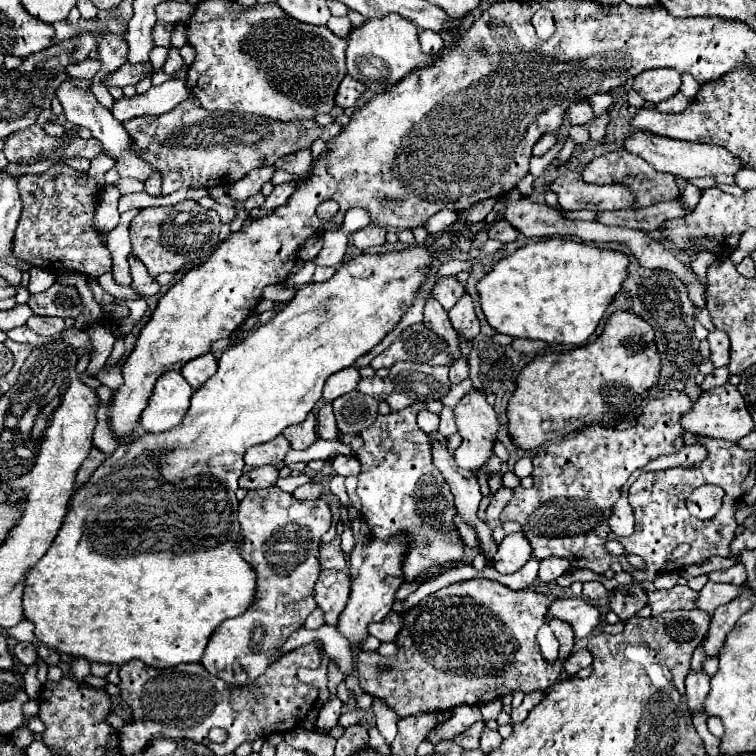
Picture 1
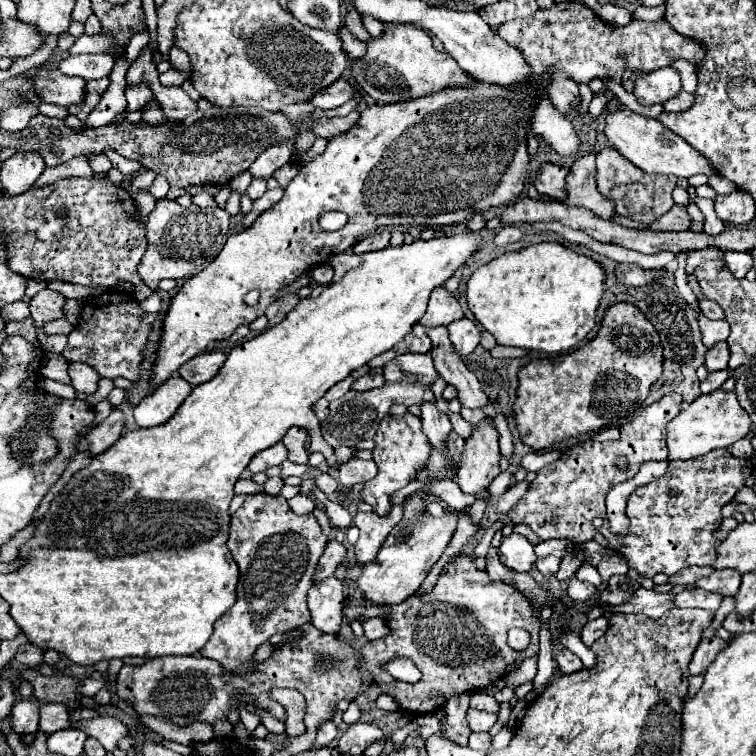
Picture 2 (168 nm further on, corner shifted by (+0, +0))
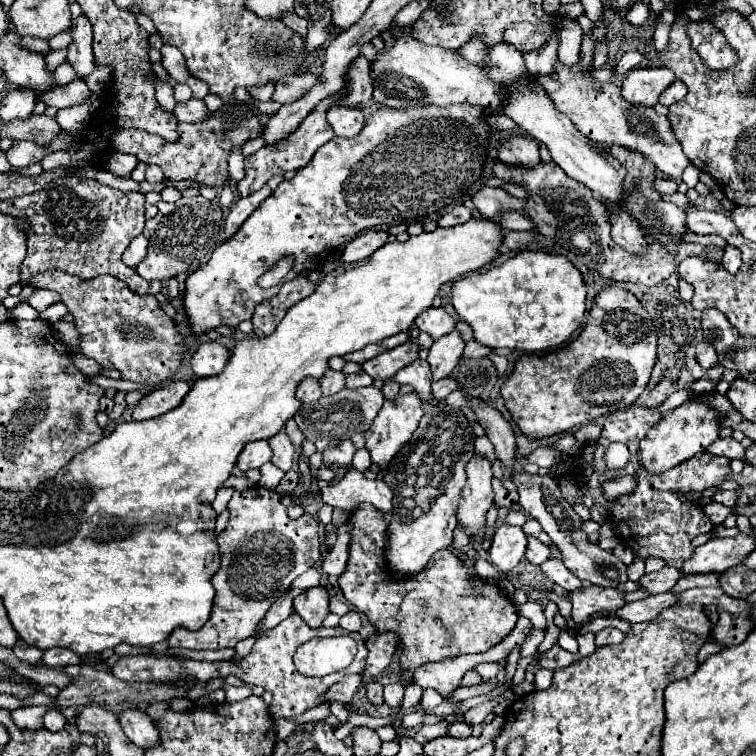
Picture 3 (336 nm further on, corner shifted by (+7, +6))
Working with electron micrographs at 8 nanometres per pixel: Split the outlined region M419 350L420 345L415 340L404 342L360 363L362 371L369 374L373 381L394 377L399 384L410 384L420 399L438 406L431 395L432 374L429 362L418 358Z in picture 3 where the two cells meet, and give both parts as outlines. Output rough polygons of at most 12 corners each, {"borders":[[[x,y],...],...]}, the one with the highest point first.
{"borders":[[[407,341],[360,363],[374,380],[387,380],[418,358]],[[427,360],[397,371],[399,384],[410,384],[420,399],[438,406],[431,395],[432,374]]]}

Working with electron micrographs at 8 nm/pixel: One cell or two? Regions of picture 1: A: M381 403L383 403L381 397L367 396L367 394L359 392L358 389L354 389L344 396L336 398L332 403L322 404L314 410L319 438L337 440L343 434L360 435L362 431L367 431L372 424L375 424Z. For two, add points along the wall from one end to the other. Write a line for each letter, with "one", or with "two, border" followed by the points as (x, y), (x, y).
A: two, border (331, 403), (337, 431), (340, 435)

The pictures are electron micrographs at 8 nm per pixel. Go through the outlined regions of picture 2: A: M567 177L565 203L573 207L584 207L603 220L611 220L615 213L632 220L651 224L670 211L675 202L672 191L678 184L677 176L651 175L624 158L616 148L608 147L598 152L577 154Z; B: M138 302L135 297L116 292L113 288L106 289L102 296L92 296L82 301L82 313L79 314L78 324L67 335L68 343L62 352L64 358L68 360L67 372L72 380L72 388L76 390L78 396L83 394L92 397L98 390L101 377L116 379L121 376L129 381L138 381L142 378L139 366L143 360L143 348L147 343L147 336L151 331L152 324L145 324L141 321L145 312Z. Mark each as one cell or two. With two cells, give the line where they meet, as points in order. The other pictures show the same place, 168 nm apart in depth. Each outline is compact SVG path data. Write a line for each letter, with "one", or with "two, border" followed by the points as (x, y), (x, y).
A: two, border (596, 153), (594, 158), (596, 186), (614, 205), (615, 212)
B: two, border (68, 362), (83, 362), (92, 367), (101, 376)

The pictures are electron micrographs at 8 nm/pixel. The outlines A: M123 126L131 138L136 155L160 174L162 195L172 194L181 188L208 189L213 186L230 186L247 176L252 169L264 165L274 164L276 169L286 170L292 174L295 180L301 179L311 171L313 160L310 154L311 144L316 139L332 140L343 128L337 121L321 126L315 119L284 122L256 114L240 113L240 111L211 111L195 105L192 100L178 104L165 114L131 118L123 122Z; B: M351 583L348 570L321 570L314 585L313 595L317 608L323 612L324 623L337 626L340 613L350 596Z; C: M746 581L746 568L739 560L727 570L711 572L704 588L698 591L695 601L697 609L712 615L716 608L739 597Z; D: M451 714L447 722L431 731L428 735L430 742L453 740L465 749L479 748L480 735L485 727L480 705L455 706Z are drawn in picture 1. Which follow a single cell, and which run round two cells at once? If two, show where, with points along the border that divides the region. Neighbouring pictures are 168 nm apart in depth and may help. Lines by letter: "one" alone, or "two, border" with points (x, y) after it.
A: two, border (309, 147), (306, 146), (293, 151), (289, 155), (280, 157), (273, 163)
B: one
C: two, border (708, 581), (727, 583), (745, 585)
D: two, border (482, 723), (473, 723), (452, 739)

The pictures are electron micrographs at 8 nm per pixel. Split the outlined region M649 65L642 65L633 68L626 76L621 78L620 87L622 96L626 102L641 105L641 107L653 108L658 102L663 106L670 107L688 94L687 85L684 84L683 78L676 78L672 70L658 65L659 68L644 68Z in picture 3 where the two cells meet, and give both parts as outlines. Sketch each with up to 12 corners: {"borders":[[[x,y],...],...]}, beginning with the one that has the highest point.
{"borders":[[[633,68],[621,78],[626,102],[653,108],[677,78],[673,71]],[[677,78],[661,93],[658,102],[670,107],[685,98],[688,88]]]}

